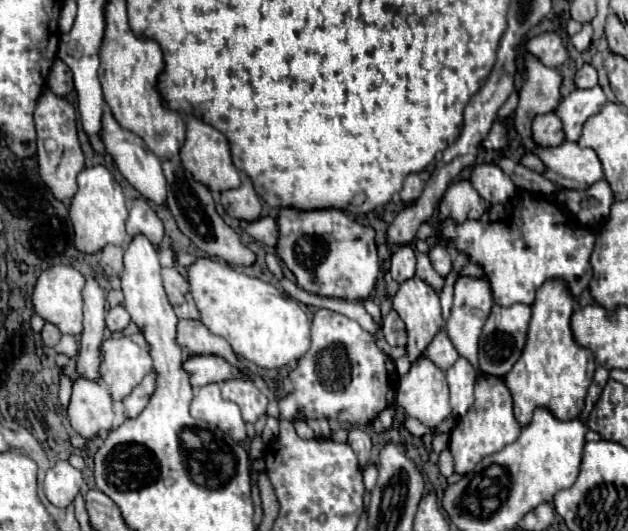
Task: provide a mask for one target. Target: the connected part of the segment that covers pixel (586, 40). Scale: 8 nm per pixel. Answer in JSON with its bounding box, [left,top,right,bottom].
[570,23,592,51]

